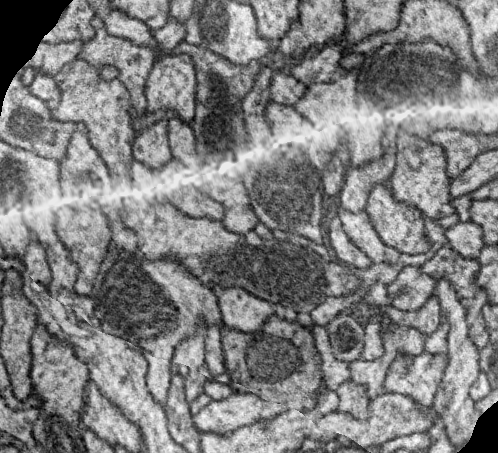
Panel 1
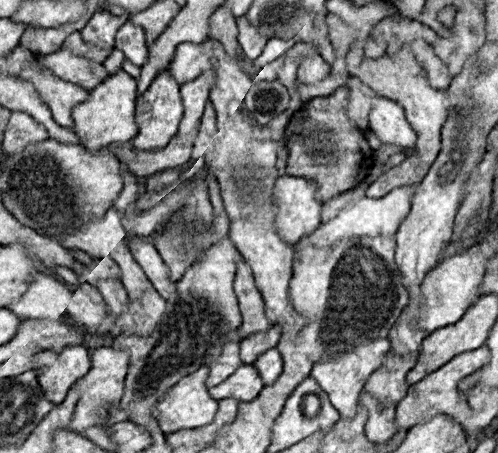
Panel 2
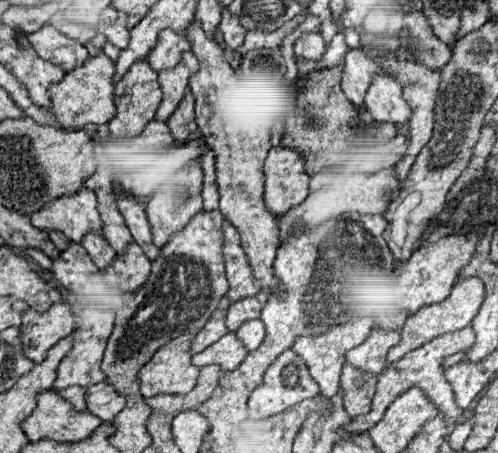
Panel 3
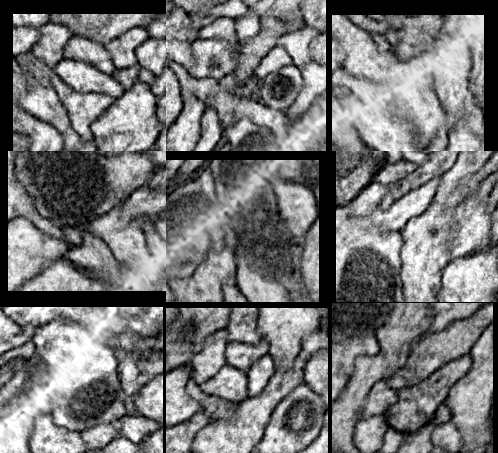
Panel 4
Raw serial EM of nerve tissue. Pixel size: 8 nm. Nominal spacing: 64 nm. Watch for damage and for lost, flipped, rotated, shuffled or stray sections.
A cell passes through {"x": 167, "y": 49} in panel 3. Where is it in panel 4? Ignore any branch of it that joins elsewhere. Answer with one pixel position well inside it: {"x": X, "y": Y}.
{"x": 214, "y": 59}

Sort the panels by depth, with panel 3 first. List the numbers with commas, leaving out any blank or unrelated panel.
3, 2, 1, 4

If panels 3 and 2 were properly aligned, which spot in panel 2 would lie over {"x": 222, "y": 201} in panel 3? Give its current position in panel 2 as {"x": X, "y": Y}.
{"x": 232, "y": 233}

